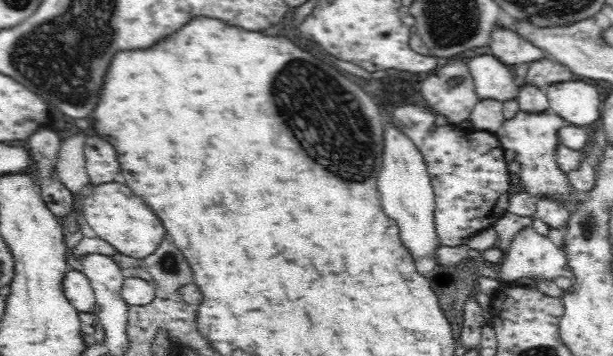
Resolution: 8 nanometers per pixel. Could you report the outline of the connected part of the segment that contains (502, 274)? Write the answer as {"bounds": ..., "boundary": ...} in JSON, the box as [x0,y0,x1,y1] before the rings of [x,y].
{"bounds":[497,226,568,284],"boundary":[[[525,226],[521,228],[517,234],[512,238],[511,242],[506,245],[507,256],[503,256],[503,261],[499,264],[501,269],[498,271],[497,280],[503,284],[515,283],[518,278],[530,277],[554,279],[563,274],[563,270],[568,267],[567,258],[563,248],[553,243],[549,237],[539,234],[532,226]]]}

